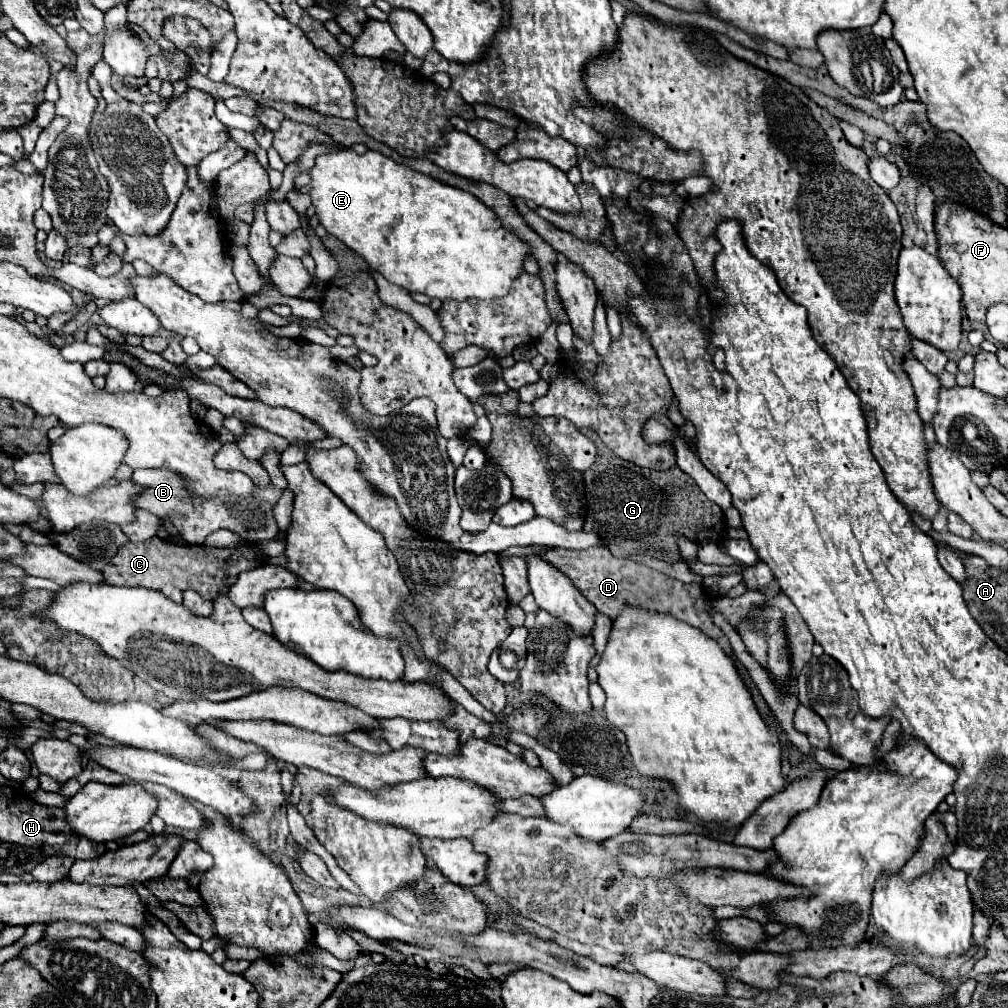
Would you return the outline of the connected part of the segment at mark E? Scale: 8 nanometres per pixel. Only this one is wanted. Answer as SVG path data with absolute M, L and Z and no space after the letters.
M351 148L327 152L315 158L311 174L311 200L319 222L329 234L335 234L347 248L365 258L365 262L383 274L391 284L407 292L421 292L437 300L491 300L503 298L511 282L523 272L523 262L531 254L527 244L507 232L497 214L473 194L447 186L409 166L401 166L381 152L355 154Z

